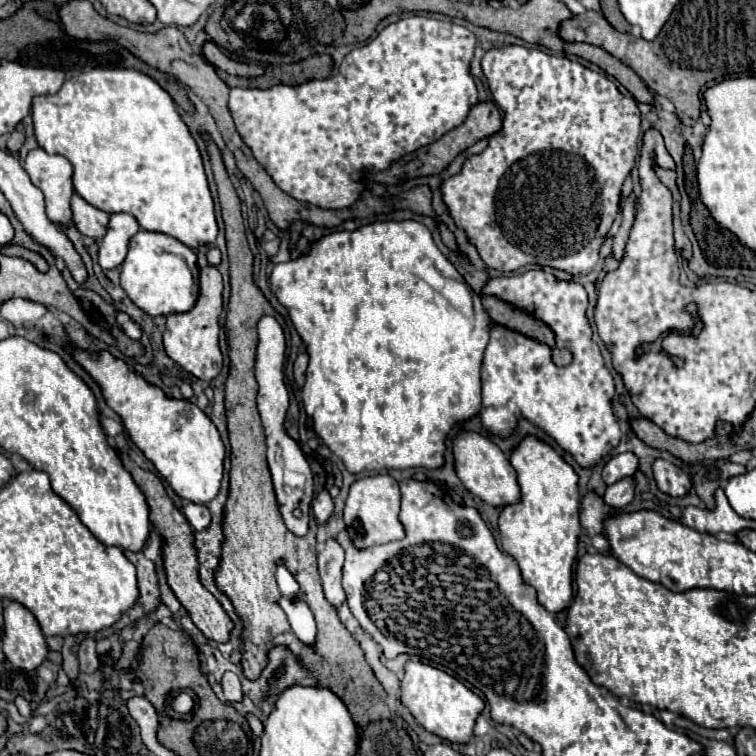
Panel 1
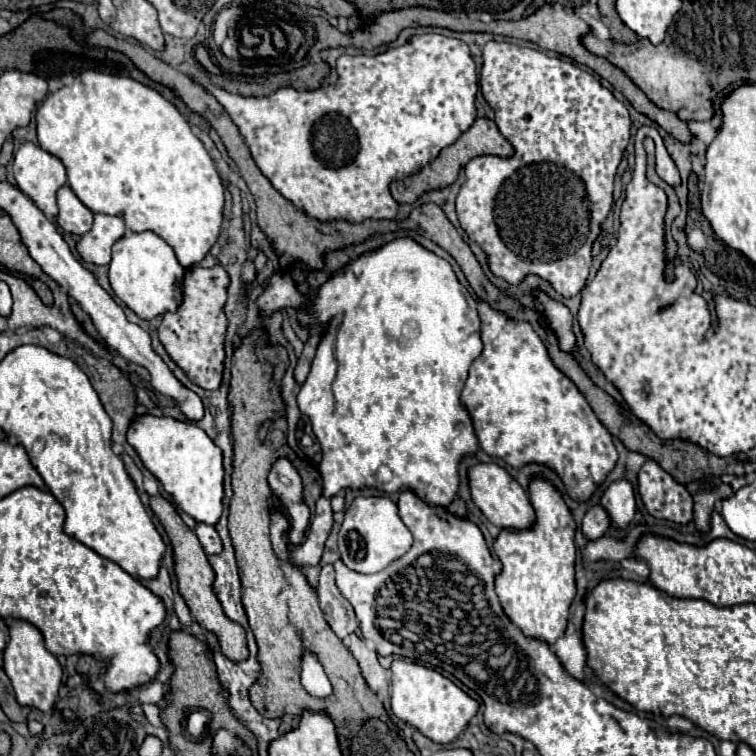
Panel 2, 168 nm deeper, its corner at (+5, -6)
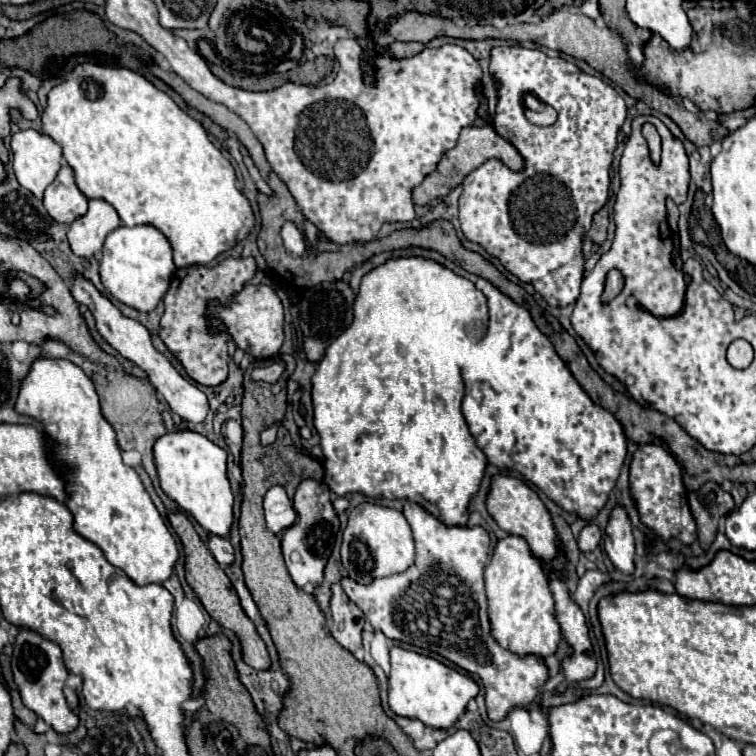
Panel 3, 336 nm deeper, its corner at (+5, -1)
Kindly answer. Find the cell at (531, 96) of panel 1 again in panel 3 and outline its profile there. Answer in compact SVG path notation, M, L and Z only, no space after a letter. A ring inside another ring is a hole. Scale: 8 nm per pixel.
M504 45L504 47L494 47L492 49L492 57L490 57L490 73L494 75L494 79L500 83L500 91L498 91L498 105L496 105L496 115L494 115L494 129L500 137L508 139L516 149L518 153L524 157L526 161L526 169L522 173L518 171L512 171L508 169L504 163L500 161L486 161L484 165L480 165L476 171L472 171L470 175L466 175L462 187L462 195L460 195L460 227L462 227L462 233L468 241L472 243L478 243L480 247L484 247L484 251L496 259L500 259L500 263L514 275L518 277L522 283L532 283L534 289L548 301L548 305L552 307L566 307L570 303L574 303L580 295L580 281L582 281L582 273L584 273L584 259L582 259L582 241L590 229L590 223L592 223L592 215L606 203L608 199L608 187L610 187L610 177L608 177L608 171L610 171L610 165L612 165L612 153L618 145L616 141L616 135L618 135L618 129L622 127L624 119L626 119L626 103L624 99L610 87L606 85L602 79L598 77L592 77L592 75L586 75L582 73L574 63L562 59L562 57L548 57L546 53L542 51L536 51L536 49L524 49L524 47L510 47L510 45ZM526 93L532 93L536 95L538 99L542 99L544 103L552 105L554 109L558 109L558 121L550 127L538 127L538 125L532 125L526 117L524 117L524 105L522 105L522 97Z

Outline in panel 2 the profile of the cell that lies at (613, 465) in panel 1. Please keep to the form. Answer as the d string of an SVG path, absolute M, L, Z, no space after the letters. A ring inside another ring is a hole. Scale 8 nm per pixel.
M616 480L612 482L606 492L602 494L602 506L608 510L612 524L614 526L628 526L634 518L636 512L636 502L634 502L634 490L628 480Z

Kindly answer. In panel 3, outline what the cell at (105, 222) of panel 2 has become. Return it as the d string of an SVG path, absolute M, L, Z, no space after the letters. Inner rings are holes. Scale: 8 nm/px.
M90 199L86 215L70 223L70 247L78 257L92 257L102 251L106 235L120 225L122 221L110 203L106 203L104 199Z

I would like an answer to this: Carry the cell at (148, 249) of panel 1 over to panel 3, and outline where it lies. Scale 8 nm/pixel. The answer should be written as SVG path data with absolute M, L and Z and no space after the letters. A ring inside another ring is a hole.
M122 225L108 233L102 249L100 279L112 299L138 311L152 311L168 291L174 271L176 267L172 261L172 247L156 227Z

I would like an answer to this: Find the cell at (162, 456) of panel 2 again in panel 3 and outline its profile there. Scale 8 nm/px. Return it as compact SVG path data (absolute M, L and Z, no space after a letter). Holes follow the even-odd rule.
M176 431L166 433L156 441L154 459L164 493L172 501L176 501L182 511L192 515L206 533L228 537L234 521L234 495L230 489L230 481L226 477L228 453L200 433Z

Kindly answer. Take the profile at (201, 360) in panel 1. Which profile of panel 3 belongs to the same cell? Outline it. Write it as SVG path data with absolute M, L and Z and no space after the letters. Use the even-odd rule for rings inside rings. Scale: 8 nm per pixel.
M240 257L240 259L224 259L216 267L206 265L192 265L184 269L176 269L172 275L170 289L164 295L164 315L160 319L160 339L170 349L170 353L182 363L186 373L200 385L220 385L228 377L228 335L210 335L208 333L208 319L204 317L204 309L208 301L222 299L228 301L236 291L244 287L256 275L258 267L254 257Z

